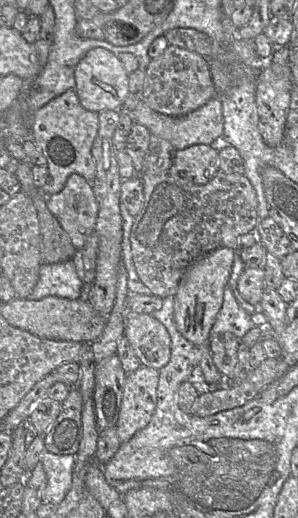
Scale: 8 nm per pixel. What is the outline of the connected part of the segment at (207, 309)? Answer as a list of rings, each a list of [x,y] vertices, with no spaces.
[[[222,247],[194,261],[187,269],[176,294],[174,295],[174,322],[177,330],[189,342],[202,351],[199,364],[202,377],[211,386],[217,387],[228,382],[218,371],[210,349],[210,333],[222,307],[224,289],[230,278],[235,251]]]

